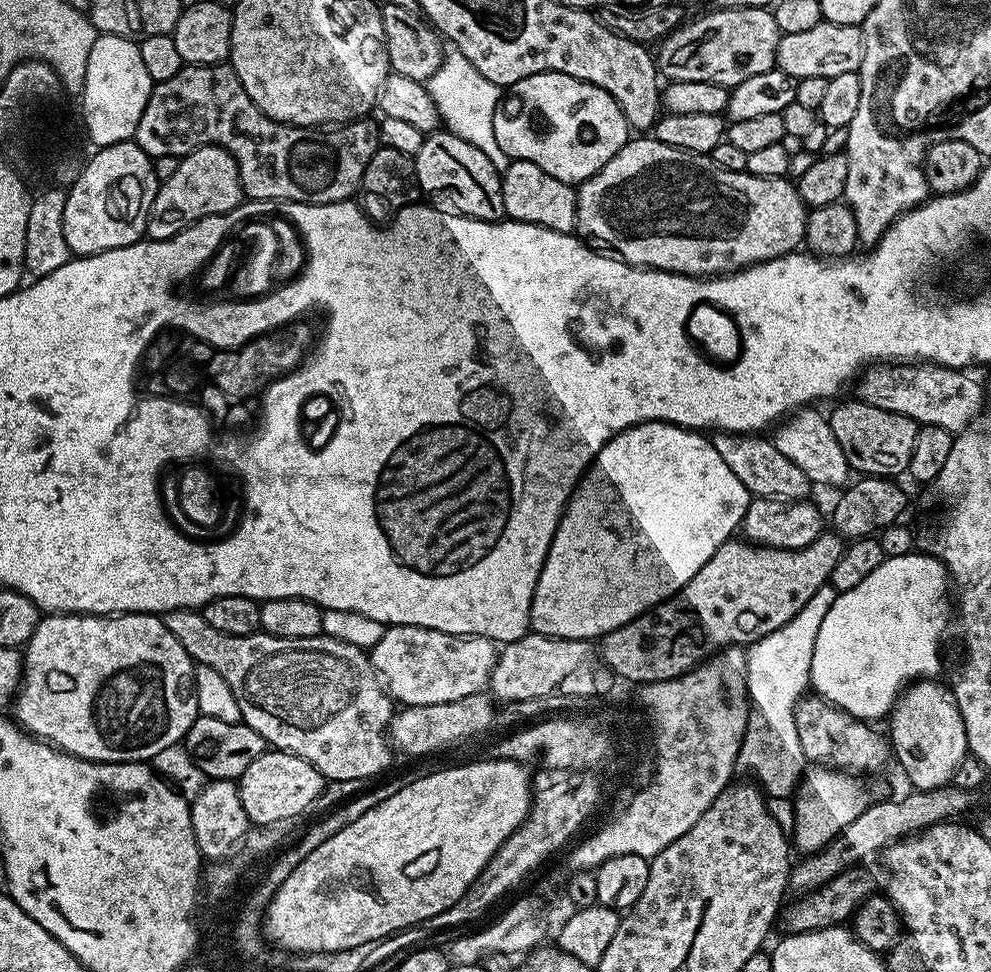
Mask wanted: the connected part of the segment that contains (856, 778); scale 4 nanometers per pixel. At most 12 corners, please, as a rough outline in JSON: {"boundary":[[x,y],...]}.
{"boundary":[[812,766],[794,796],[801,853],[874,803],[859,775]]}

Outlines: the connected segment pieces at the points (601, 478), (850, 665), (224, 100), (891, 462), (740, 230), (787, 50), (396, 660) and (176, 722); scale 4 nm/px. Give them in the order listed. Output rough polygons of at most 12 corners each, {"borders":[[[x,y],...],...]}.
{"borders":[[[696,430],[617,432],[530,628],[595,641],[680,591],[750,493]],[[913,550],[839,593],[811,691],[885,719],[939,677],[950,577]],[[227,63],[153,87],[150,157],[219,144],[252,202],[333,204],[381,147],[372,118],[271,120]],[[853,398],[830,423],[860,474],[896,478],[918,425]],[[629,139],[575,235],[711,278],[804,244],[791,179]],[[821,22],[783,34],[776,68],[795,81],[859,72],[864,33]],[[394,624],[370,664],[397,705],[484,692],[497,645]],[[48,614],[14,719],[83,760],[150,762],[196,721],[156,614]]]}

